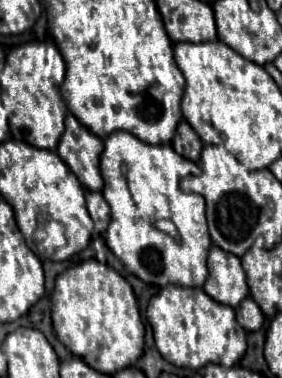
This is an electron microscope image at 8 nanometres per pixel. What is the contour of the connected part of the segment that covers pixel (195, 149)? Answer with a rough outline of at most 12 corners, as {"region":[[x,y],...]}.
{"region":[[190,123],[178,125],[186,159],[198,163],[204,143]]}

